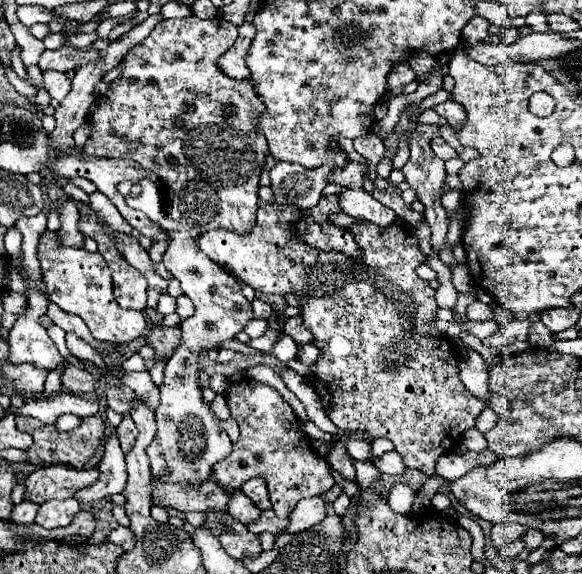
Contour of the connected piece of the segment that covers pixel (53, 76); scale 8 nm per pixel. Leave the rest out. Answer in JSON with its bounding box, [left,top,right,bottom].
[43,70,71,102]

